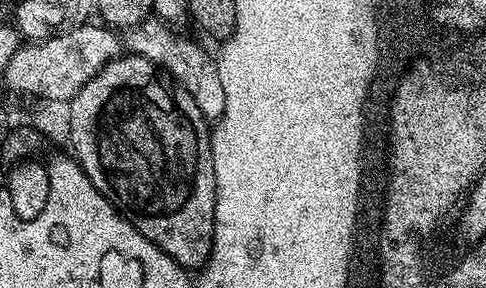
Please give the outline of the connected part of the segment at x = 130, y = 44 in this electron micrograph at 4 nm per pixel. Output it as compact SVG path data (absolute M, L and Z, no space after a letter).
M146 19L140 25L132 26L124 34L123 45L130 54L146 57L170 73L178 85L184 87L187 95L195 99L195 107L204 115L206 122L216 123L225 114L227 95L223 95L223 82L219 79L219 67L216 60L197 41L184 37L184 32L170 27L164 21Z

